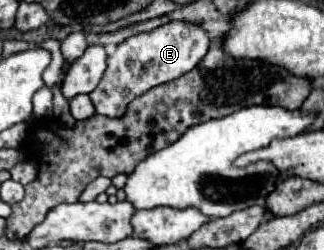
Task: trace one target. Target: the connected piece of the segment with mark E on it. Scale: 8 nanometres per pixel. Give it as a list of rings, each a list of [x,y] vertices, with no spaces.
[[[167,22],[151,32],[143,32],[127,38],[117,46],[117,50],[107,58],[107,70],[99,86],[89,94],[97,114],[103,116],[123,116],[127,106],[147,90],[177,80],[179,76],[191,72],[199,60],[209,50],[209,34],[193,22]]]

